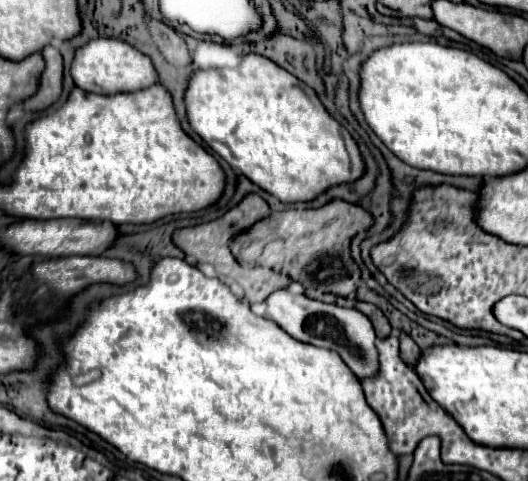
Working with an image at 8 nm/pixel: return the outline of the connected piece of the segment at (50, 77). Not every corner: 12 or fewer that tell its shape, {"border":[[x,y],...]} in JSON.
{"border":[[52,46],[42,54],[46,70],[26,110],[50,108],[62,94],[62,54]]}

